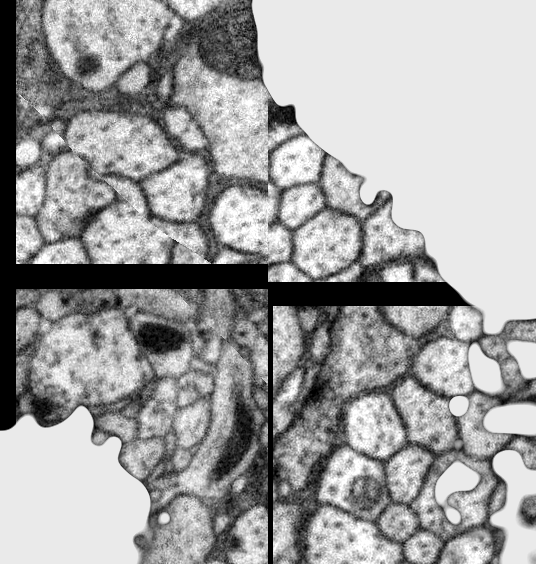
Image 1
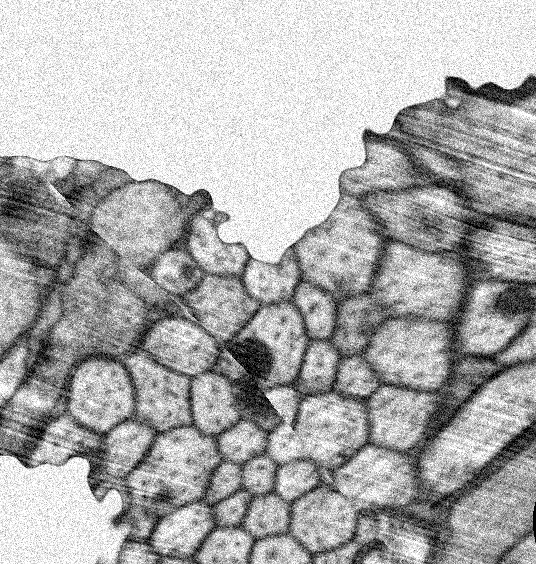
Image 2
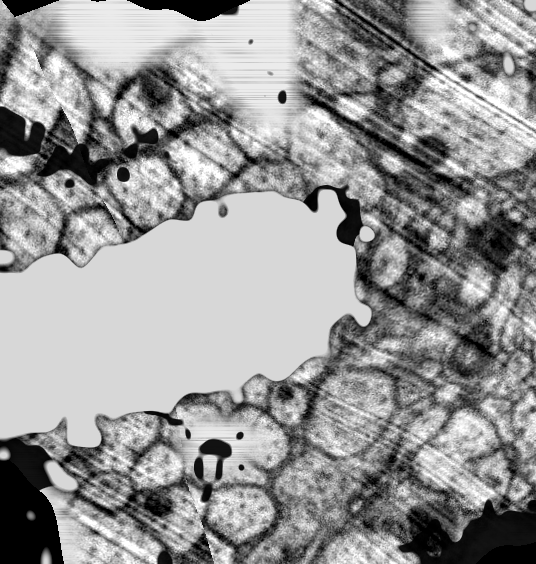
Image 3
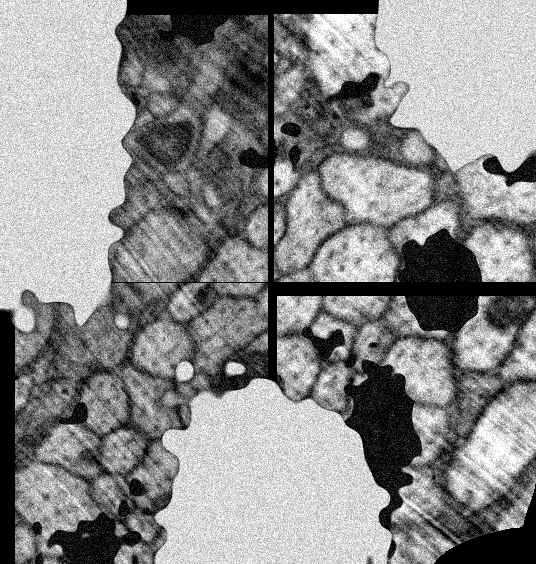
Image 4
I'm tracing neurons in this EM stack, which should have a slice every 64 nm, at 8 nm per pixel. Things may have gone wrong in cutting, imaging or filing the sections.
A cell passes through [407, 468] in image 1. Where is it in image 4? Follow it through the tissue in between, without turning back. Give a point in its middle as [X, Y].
[122, 452]

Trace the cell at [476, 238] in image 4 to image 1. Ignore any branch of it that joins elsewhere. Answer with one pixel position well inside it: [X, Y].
[246, 220]

